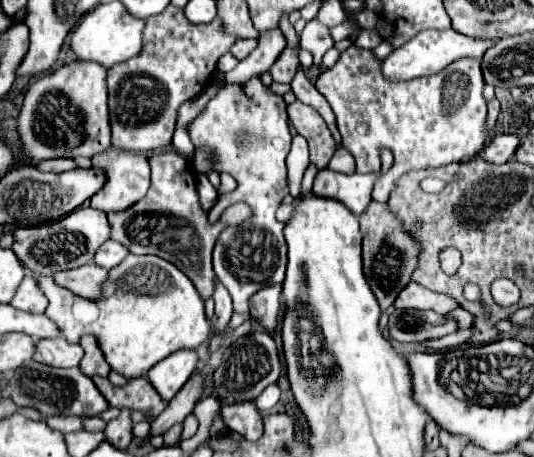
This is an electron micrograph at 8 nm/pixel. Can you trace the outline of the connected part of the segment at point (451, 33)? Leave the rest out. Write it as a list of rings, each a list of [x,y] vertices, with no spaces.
[[[427,30],[427,32],[419,32],[415,38],[411,38],[407,44],[403,44],[401,48],[393,50],[383,62],[381,62],[381,74],[385,80],[391,82],[405,82],[405,80],[413,80],[419,76],[429,76],[435,72],[441,72],[447,64],[451,64],[453,60],[459,60],[463,56],[477,56],[481,58],[481,54],[491,46],[493,42],[485,42],[485,40],[471,40],[455,30],[447,30],[447,32],[439,32],[439,30]]]

